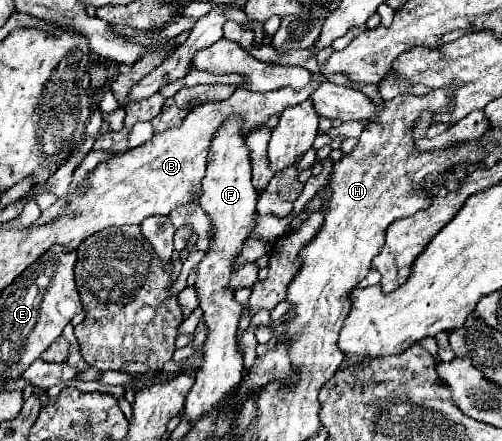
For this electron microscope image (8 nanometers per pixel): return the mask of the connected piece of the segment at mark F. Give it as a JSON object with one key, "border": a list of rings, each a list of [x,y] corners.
{"border":[[[231,117],[223,123],[223,127],[217,131],[217,135],[213,137],[211,143],[211,151],[209,151],[209,163],[207,163],[207,175],[203,179],[203,193],[199,197],[199,205],[203,207],[203,211],[209,215],[213,229],[211,229],[211,245],[205,253],[205,257],[201,259],[201,263],[197,265],[197,281],[195,281],[195,289],[197,289],[197,297],[199,297],[199,307],[203,311],[203,323],[207,327],[207,339],[203,343],[203,363],[199,365],[197,373],[195,373],[195,385],[191,387],[187,399],[185,399],[185,411],[183,417],[189,419],[191,423],[197,423],[201,419],[201,415],[205,413],[213,413],[213,407],[219,407],[221,399],[227,399],[231,395],[231,391],[237,387],[237,383],[243,379],[243,357],[237,345],[237,329],[239,329],[239,319],[241,319],[241,311],[243,305],[235,301],[235,289],[231,287],[231,275],[233,275],[233,263],[239,257],[247,237],[251,235],[253,227],[255,227],[255,203],[257,203],[257,191],[251,185],[251,163],[249,163],[249,149],[245,145],[245,139],[241,135],[241,119]]]}

